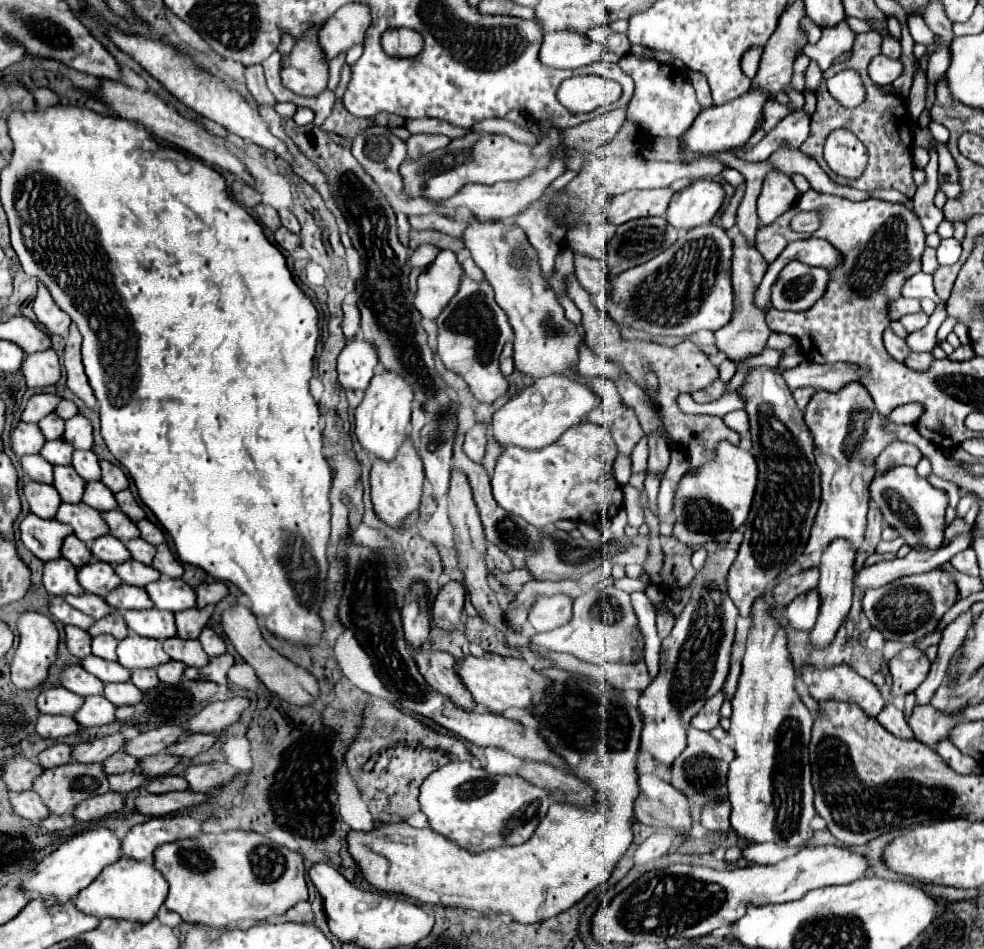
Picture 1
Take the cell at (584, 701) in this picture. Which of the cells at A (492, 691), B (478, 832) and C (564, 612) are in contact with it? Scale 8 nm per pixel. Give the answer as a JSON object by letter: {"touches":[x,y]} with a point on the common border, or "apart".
{"A":{"touches":[544,695]},"B":{"touches":[492,847]},"C":"apart"}

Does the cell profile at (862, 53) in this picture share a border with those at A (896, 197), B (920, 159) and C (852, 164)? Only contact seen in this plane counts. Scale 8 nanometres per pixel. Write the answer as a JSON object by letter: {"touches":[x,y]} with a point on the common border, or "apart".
{"A":{"touches":[892,189]},"B":{"touches":[911,158]},"C":{"touches":[859,141]}}

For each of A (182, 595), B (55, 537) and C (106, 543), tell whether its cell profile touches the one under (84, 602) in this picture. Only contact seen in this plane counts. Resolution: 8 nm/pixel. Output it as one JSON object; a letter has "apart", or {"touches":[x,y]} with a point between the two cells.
{"A":"apart","B":"apart","C":"apart"}

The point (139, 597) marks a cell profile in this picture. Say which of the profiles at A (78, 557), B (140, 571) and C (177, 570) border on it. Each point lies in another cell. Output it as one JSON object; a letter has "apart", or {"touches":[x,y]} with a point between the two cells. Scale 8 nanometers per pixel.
{"A":"apart","B":{"touches":[133,584]},"C":"apart"}

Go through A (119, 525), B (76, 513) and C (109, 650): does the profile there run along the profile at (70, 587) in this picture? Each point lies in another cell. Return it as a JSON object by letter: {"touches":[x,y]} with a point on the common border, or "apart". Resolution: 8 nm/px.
{"A":"apart","B":"apart","C":"apart"}

